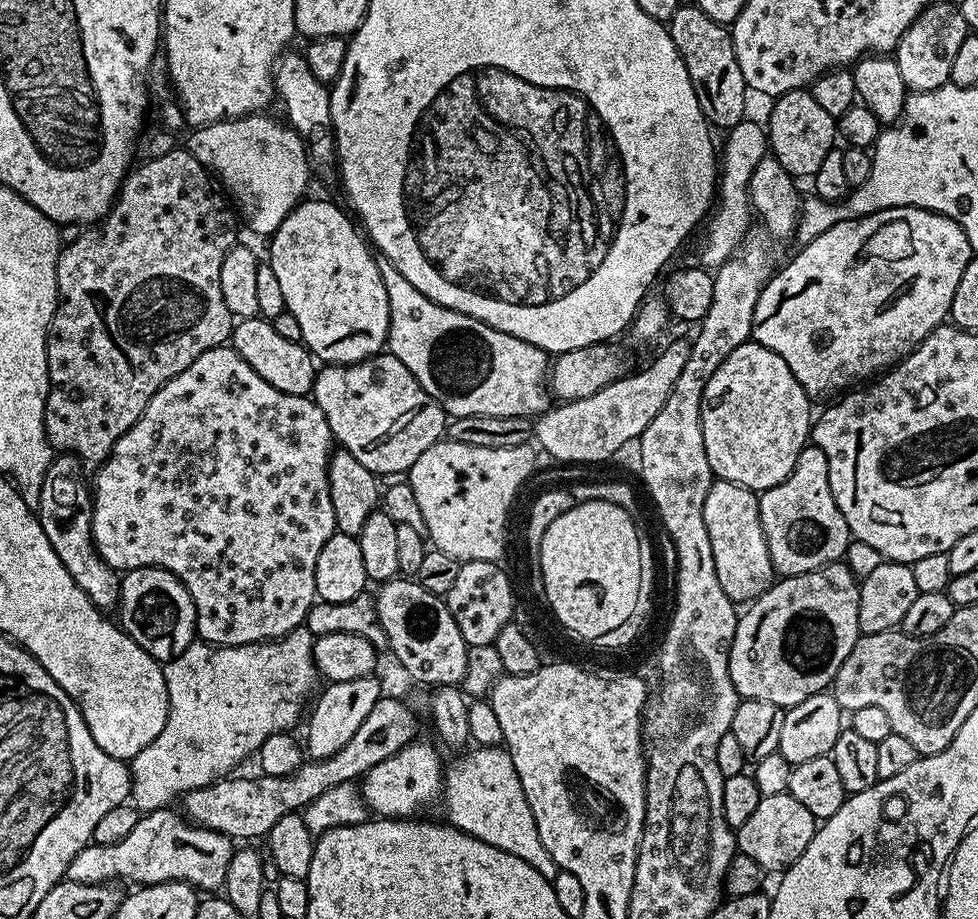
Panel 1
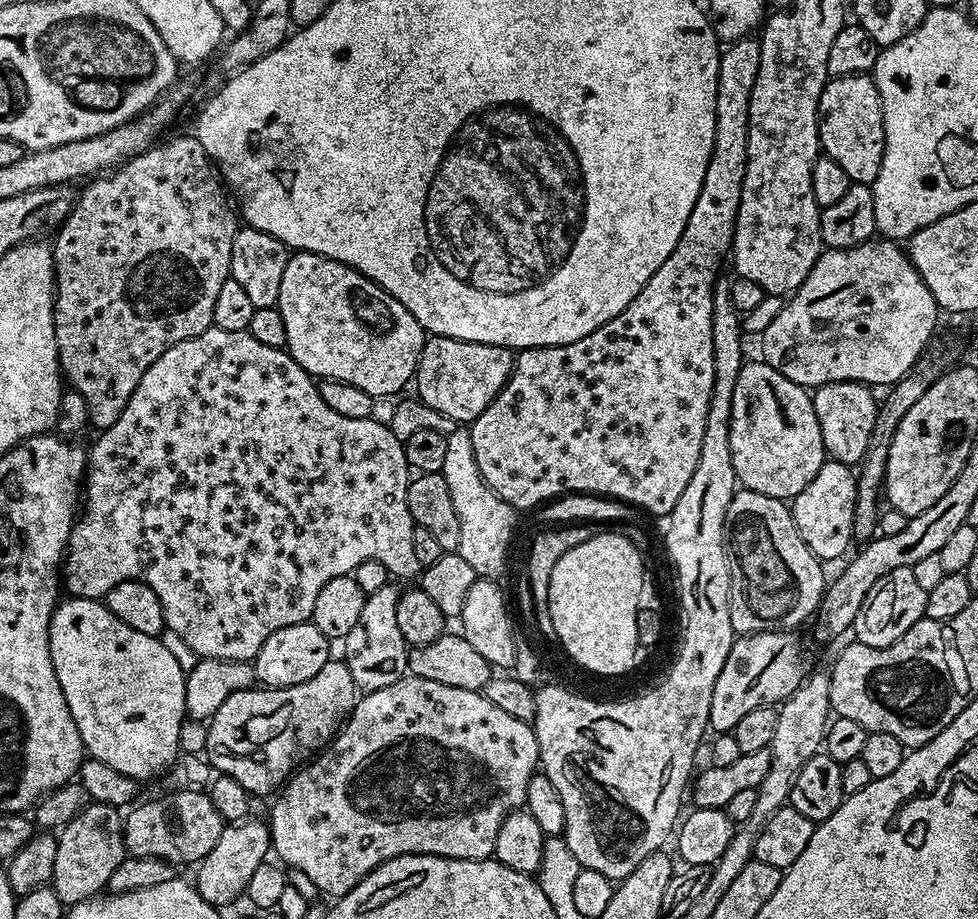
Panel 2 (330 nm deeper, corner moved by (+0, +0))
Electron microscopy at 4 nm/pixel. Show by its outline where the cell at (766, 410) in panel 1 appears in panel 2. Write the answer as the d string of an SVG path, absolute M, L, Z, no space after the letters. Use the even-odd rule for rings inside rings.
M763 359L745 362L734 385L730 454L734 454L734 474L741 489L785 502L806 490L826 459L809 389L790 382Z

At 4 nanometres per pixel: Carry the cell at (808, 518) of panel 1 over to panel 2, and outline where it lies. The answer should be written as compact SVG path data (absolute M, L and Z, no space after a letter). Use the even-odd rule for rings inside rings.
M825 459L818 474L810 478L810 486L806 486L806 490L799 492L791 501L792 517L798 534L802 534L802 542L810 546L821 562L836 560L848 547L853 547L856 477L857 473L841 460Z

